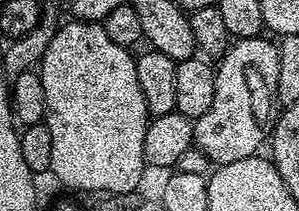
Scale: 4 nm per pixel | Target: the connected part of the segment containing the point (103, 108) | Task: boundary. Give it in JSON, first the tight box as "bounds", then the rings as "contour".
{"bounds":[37,20,149,193],"contour":[[[68,20],[68,25],[60,24],[56,28],[53,39],[49,47],[45,47],[43,60],[37,66],[37,72],[41,79],[41,87],[45,87],[45,103],[47,104],[47,115],[45,124],[49,135],[53,135],[53,159],[51,160],[50,172],[55,173],[55,177],[63,185],[75,189],[79,193],[88,193],[97,191],[98,193],[134,193],[140,188],[139,184],[143,181],[143,169],[145,162],[143,159],[143,148],[145,147],[145,131],[149,114],[145,107],[145,95],[141,95],[141,83],[137,83],[137,67],[135,66],[135,57],[131,49],[121,47],[105,35],[102,24],[89,21]]]}

